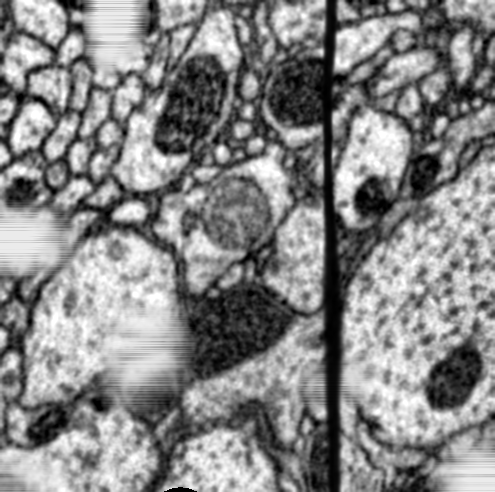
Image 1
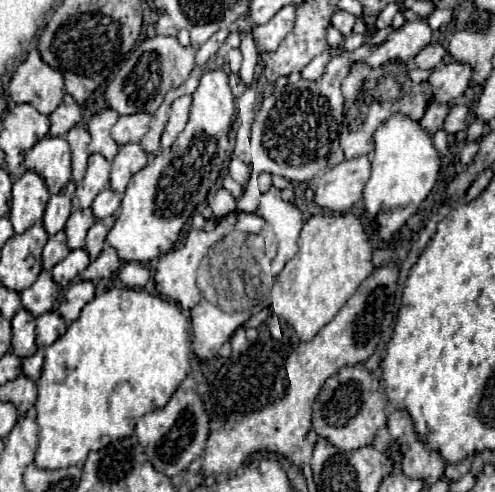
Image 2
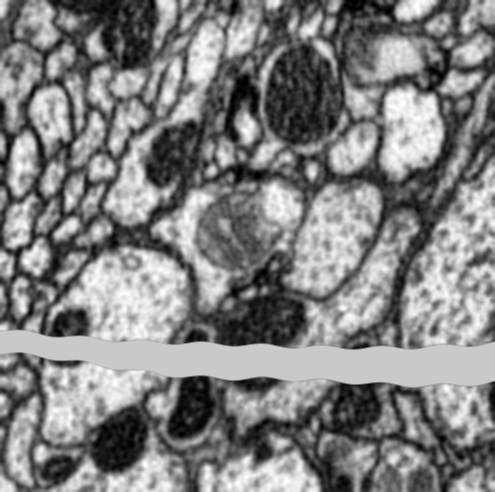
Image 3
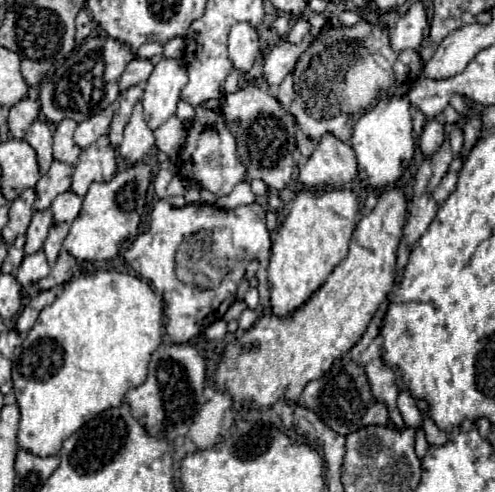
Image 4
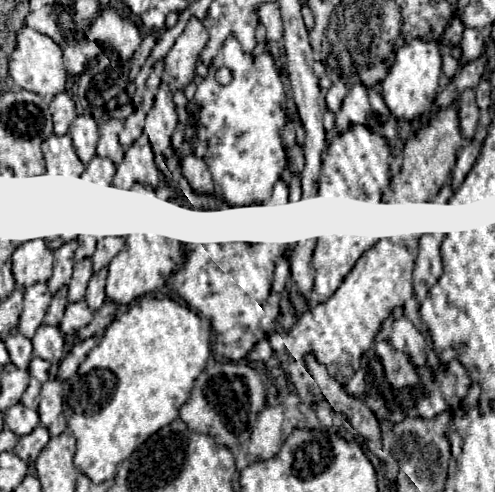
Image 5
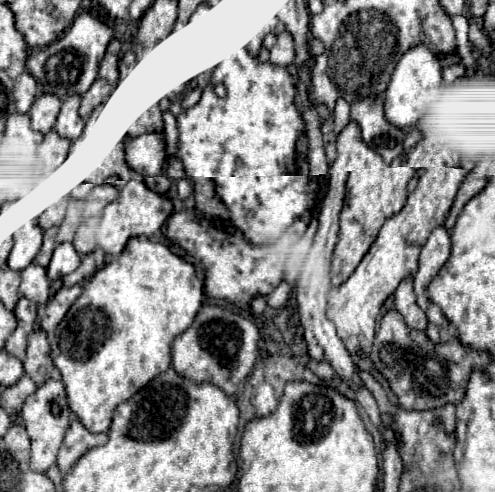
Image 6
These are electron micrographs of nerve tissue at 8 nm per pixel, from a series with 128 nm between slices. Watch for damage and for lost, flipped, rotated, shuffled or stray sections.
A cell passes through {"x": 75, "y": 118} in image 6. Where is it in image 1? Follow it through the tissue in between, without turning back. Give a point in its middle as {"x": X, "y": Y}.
{"x": 105, "y": 76}

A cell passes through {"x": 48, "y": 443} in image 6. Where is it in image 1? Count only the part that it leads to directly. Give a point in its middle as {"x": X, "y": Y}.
{"x": 3, "y": 388}

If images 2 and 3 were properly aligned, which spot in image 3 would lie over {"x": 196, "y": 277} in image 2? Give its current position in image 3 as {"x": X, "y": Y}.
{"x": 196, "y": 238}

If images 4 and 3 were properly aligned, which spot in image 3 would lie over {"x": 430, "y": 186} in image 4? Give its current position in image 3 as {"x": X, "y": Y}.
{"x": 463, "y": 159}

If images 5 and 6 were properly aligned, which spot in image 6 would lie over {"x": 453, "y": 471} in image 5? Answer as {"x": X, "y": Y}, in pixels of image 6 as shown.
{"x": 462, "y": 470}

